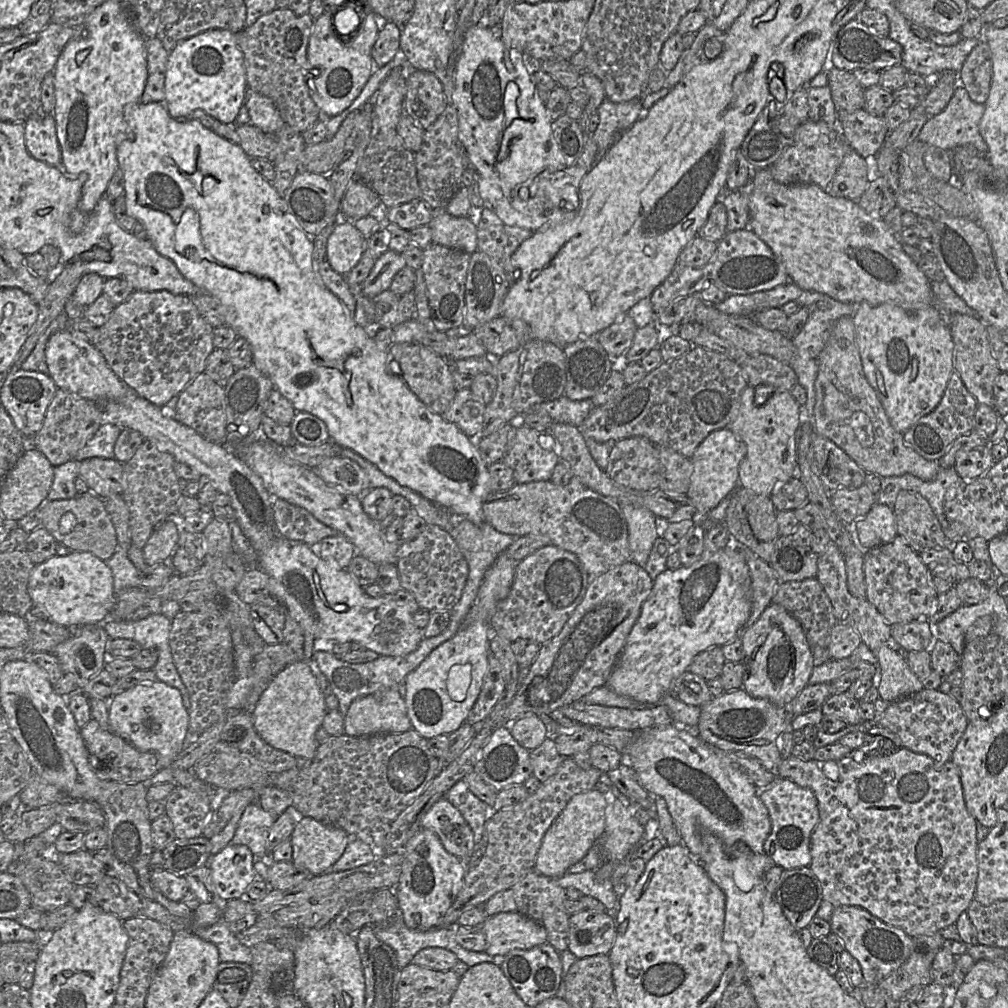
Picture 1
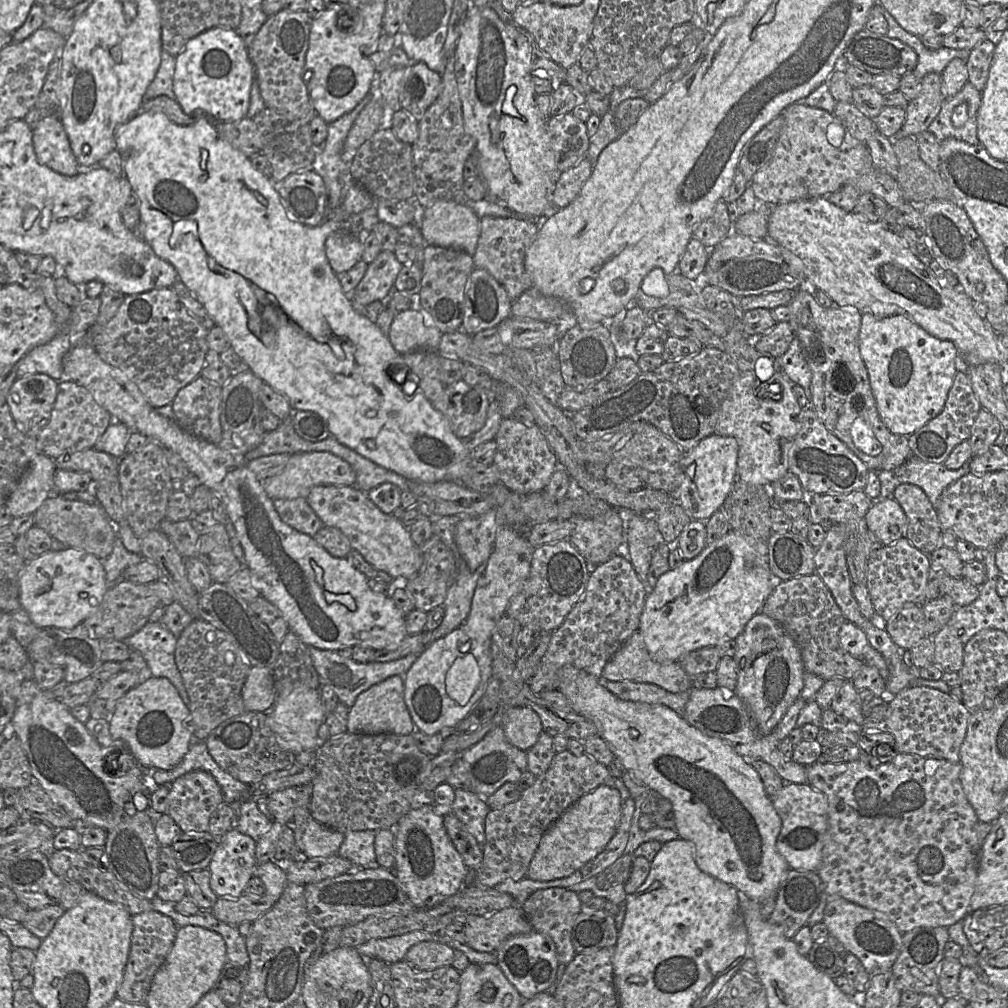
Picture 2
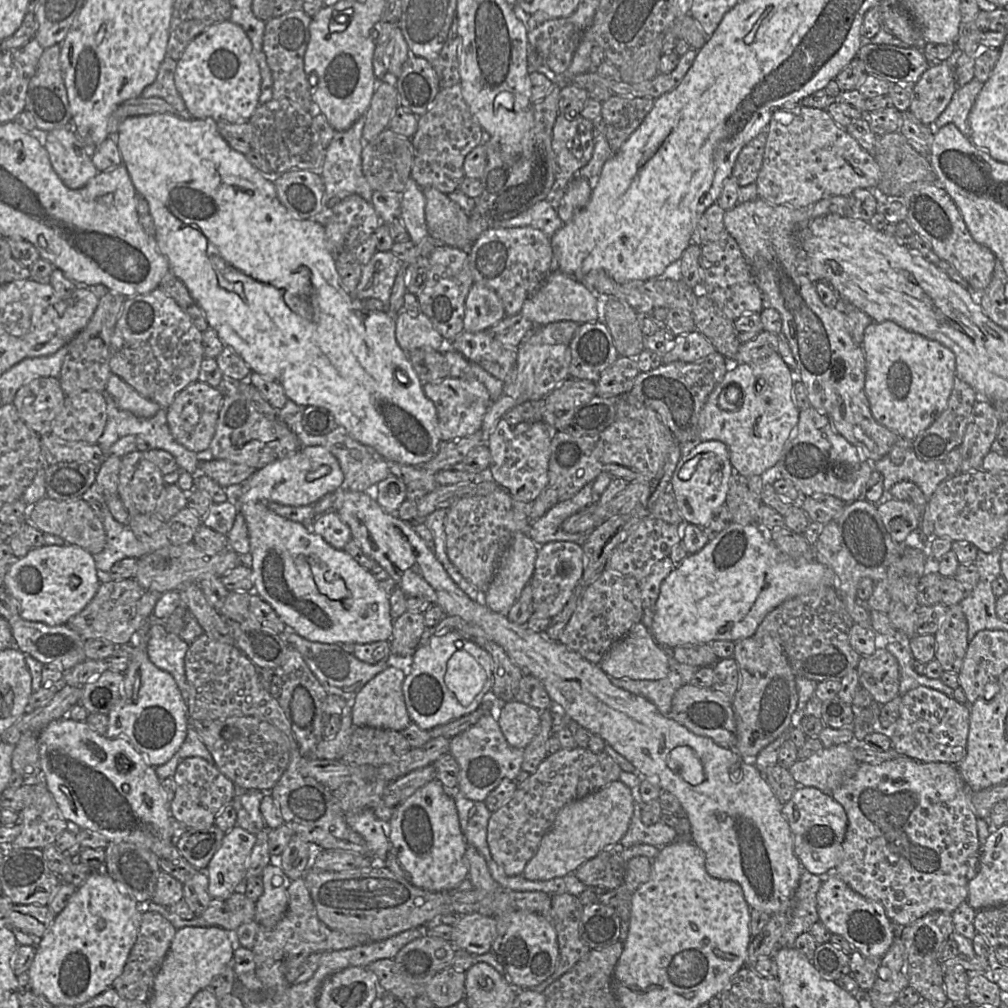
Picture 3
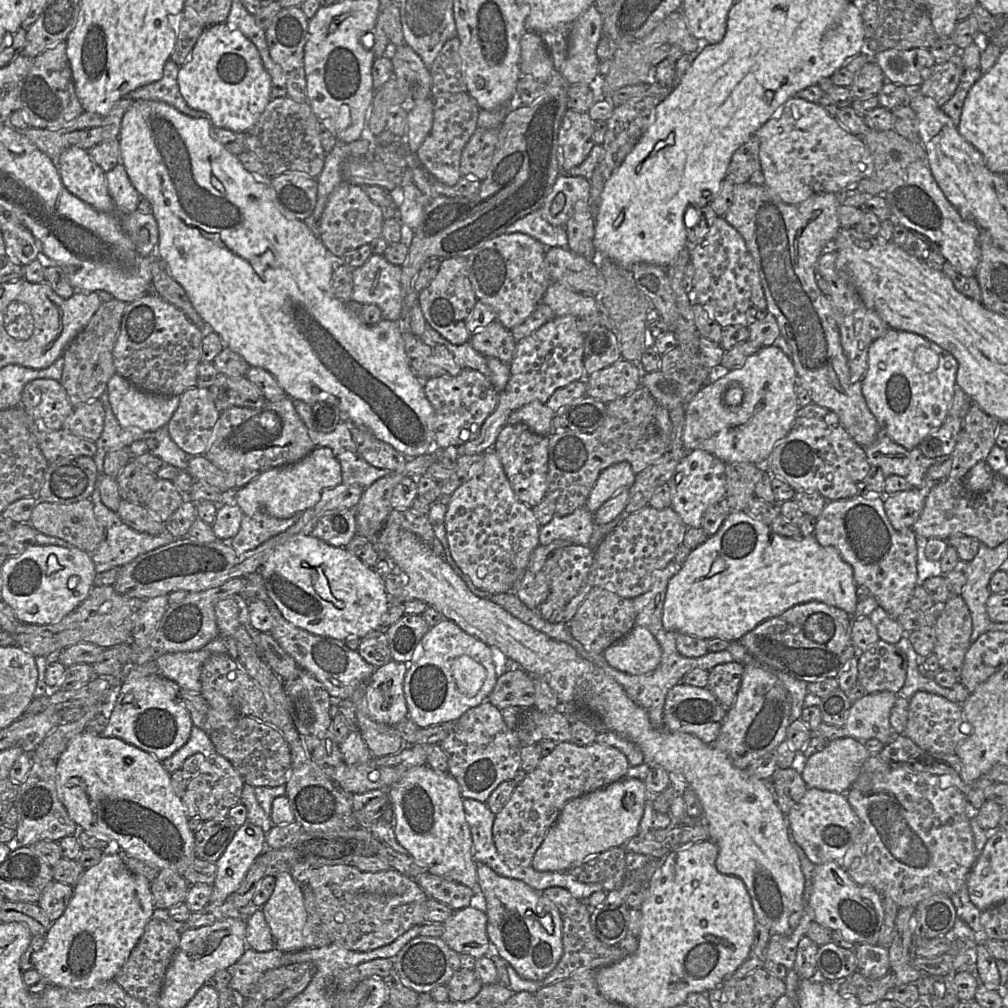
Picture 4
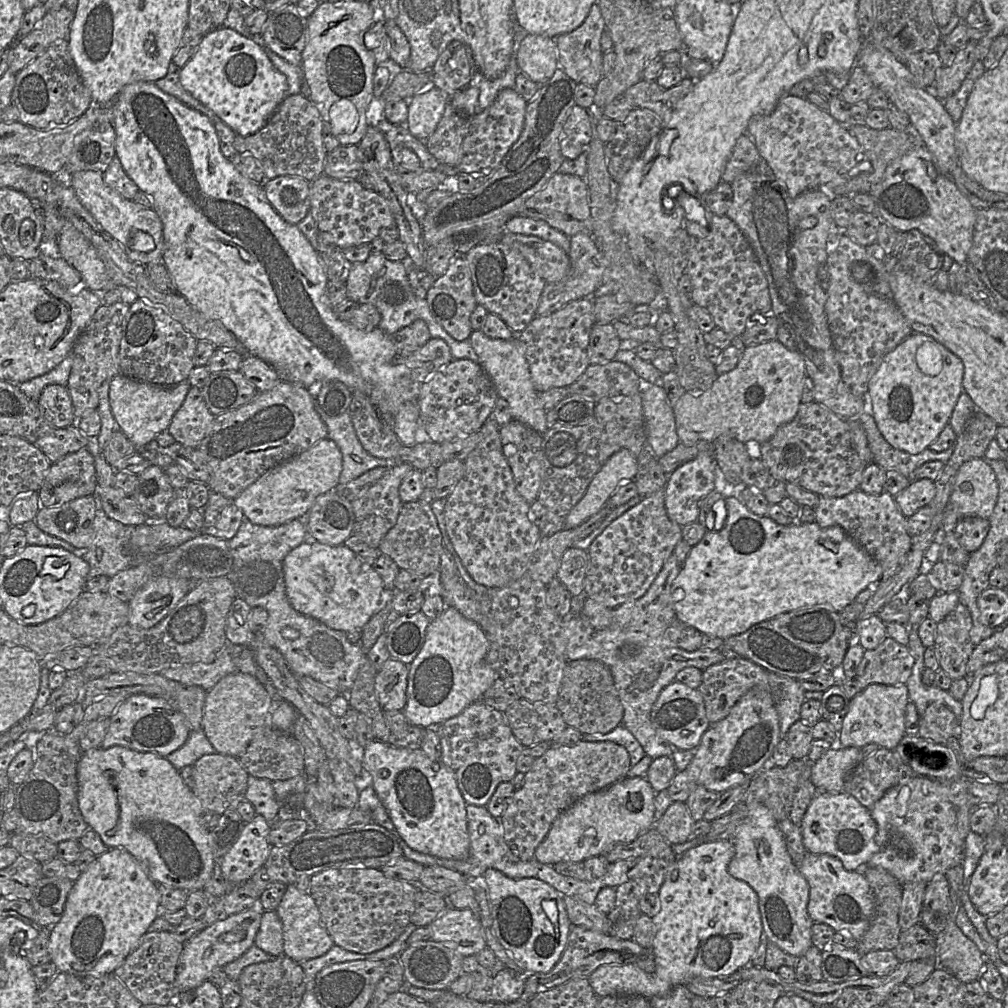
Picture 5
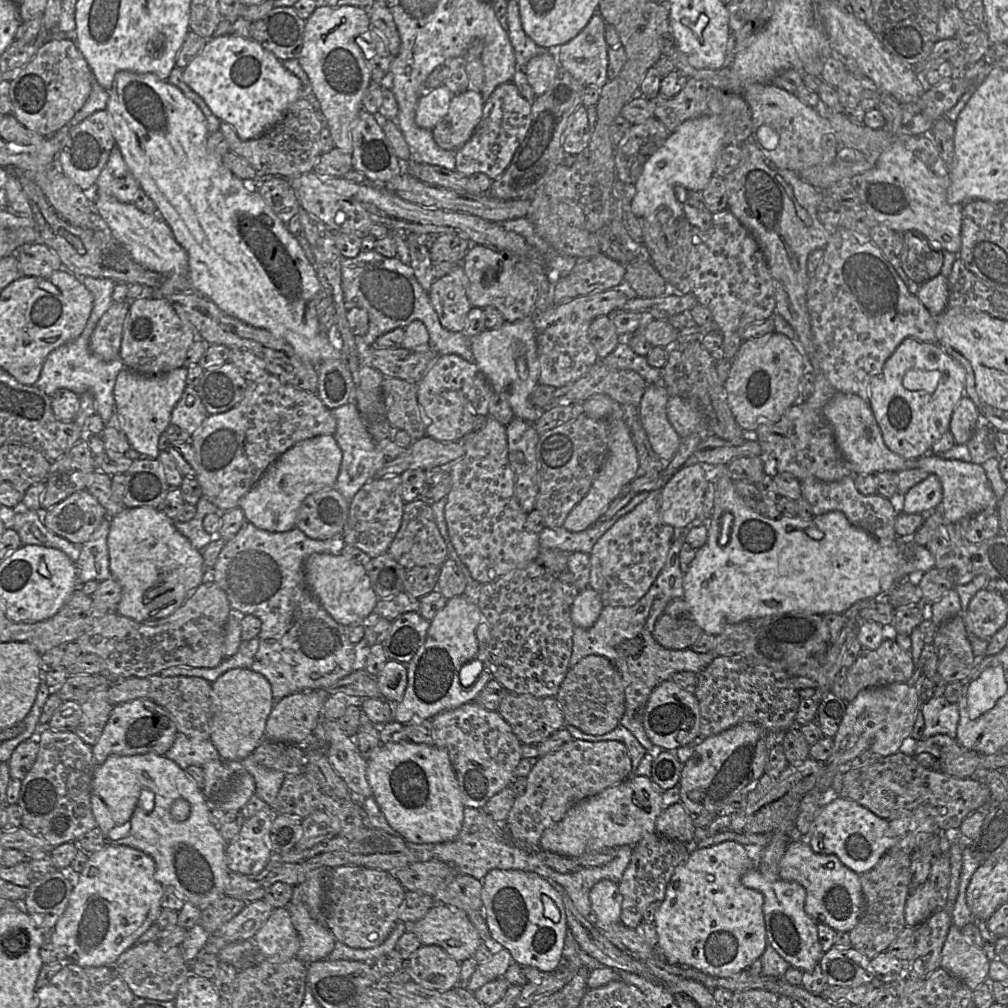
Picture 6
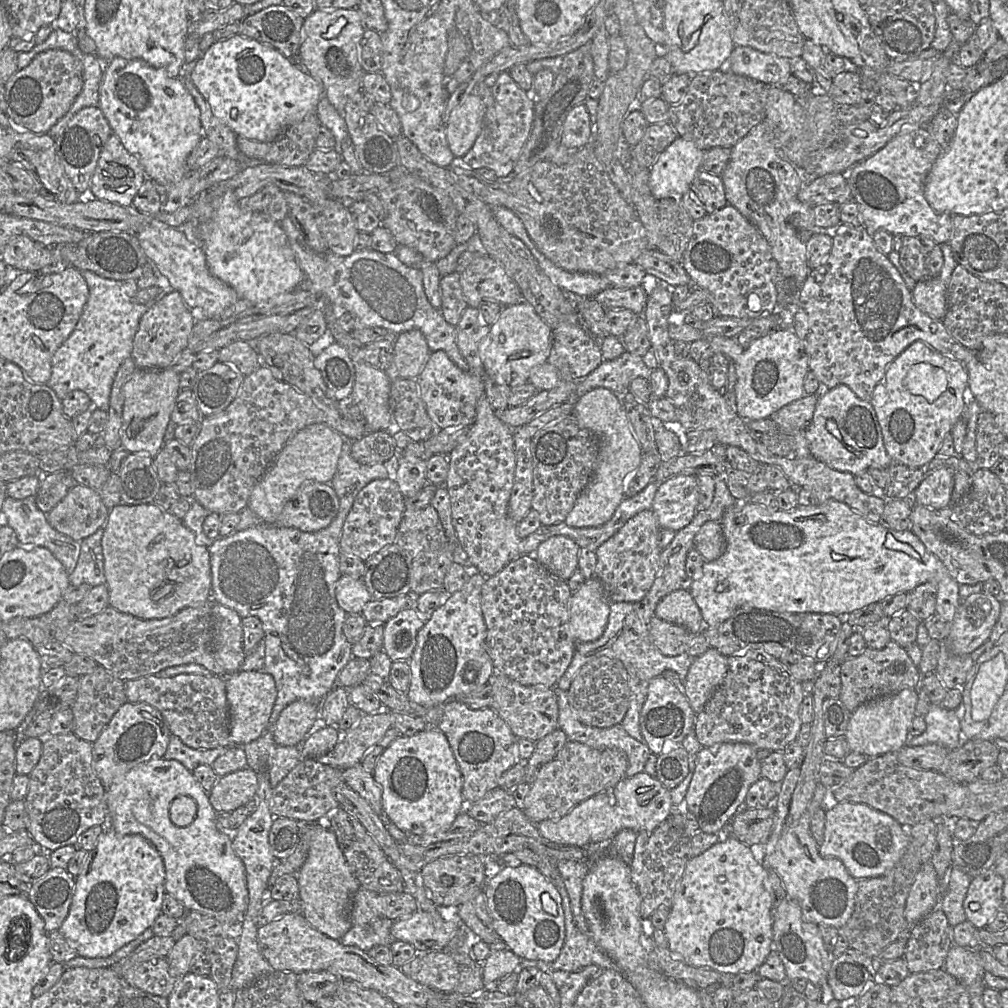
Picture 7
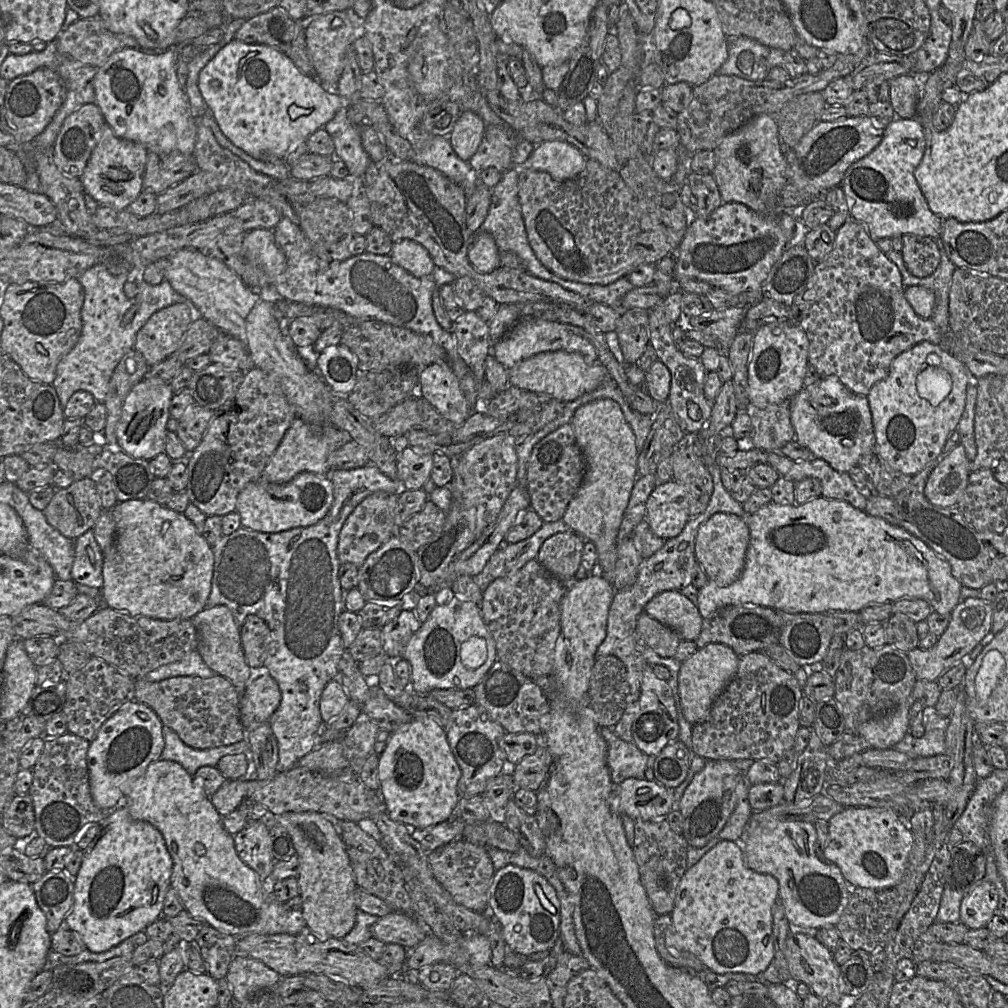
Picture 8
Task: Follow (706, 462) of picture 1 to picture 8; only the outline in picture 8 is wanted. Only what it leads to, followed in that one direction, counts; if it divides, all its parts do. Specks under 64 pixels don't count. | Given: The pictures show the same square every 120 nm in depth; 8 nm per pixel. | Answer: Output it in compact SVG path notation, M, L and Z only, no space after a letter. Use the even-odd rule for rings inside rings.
M676 481L658 484L646 502L646 521L656 536L674 538L690 519L689 506L686 485Z

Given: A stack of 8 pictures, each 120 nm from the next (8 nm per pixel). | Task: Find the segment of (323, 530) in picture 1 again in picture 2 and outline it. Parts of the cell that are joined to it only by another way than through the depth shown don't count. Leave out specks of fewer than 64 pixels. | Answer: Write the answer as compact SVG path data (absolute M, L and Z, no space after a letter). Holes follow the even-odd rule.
M304 497L272 501L281 520L301 533L313 537L324 526Z

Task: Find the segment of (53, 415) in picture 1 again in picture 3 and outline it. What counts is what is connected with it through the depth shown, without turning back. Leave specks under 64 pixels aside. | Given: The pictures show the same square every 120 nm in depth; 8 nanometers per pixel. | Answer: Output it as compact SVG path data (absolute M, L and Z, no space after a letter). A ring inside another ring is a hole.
M83 391L65 397L50 434L70 442L97 444L107 424L107 405L101 392Z

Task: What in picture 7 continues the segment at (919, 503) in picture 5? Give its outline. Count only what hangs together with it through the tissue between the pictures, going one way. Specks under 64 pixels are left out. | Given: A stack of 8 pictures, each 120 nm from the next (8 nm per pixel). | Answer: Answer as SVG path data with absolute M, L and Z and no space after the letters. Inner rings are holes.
M942 467L927 473L911 495L912 503L934 509L952 505L953 468Z

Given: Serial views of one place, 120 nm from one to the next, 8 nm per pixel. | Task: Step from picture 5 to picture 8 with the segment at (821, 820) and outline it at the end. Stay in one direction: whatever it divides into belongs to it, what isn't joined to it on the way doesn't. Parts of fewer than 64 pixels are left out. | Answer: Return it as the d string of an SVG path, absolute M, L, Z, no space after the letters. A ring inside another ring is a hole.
M844 807L829 820L829 838L823 856L836 864L844 879L856 887L885 889L901 880L912 844L912 832L891 809Z

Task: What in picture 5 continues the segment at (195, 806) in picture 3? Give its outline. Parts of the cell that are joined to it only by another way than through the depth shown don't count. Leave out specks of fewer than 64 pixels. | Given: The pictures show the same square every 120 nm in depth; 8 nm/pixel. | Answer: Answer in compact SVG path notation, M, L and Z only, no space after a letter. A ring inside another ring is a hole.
M207 754L199 758L194 764L193 793L199 799L205 812L222 815L224 812L236 810L245 800L248 773L244 770L238 758L220 754Z

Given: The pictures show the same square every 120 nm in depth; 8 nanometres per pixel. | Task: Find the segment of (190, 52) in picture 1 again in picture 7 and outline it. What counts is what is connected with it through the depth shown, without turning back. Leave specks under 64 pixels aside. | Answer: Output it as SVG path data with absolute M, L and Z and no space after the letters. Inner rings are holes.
M240 34L213 43L195 60L191 81L209 105L213 115L226 124L236 136L255 142L271 142L288 127L315 113L324 97L322 86L309 74L304 74L288 58L269 45Z

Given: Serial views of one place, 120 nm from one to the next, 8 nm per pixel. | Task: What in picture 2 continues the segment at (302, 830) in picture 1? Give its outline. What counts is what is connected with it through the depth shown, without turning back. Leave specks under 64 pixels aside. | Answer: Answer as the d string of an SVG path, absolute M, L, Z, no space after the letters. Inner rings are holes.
M310 819L302 837L301 856L306 859L328 857L338 853L344 833Z

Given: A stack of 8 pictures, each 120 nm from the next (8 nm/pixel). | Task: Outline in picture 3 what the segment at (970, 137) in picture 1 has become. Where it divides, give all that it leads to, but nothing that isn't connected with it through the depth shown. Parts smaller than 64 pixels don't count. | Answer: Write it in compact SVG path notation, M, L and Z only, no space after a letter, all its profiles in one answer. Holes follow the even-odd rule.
M973 78L963 86L958 86L946 109L933 123L933 128L938 130L952 123L965 137L970 139L971 129L968 123L968 116L982 86L983 83L977 78Z

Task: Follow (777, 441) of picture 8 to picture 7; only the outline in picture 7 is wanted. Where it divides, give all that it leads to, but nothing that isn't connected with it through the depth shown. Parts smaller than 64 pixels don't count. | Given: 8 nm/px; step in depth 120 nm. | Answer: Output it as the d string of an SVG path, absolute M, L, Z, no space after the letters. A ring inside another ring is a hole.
M806 395L797 401L783 406L770 416L782 433L792 433L806 429L812 420L819 396Z

